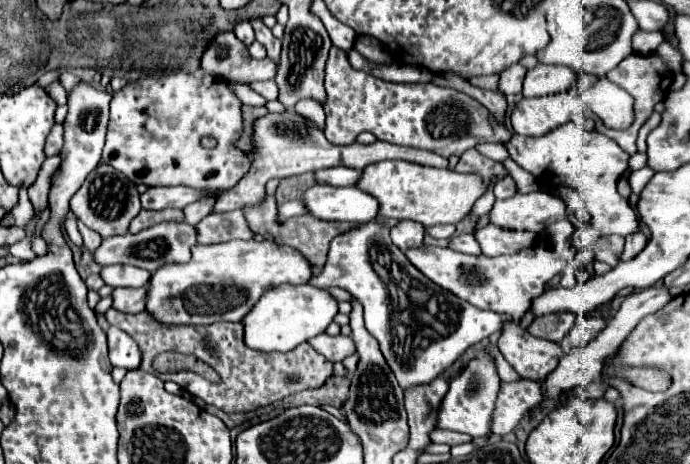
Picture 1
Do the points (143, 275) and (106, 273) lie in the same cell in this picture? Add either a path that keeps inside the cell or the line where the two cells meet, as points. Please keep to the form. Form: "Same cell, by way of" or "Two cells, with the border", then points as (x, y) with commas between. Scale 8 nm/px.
Same cell, by way of (110, 275)

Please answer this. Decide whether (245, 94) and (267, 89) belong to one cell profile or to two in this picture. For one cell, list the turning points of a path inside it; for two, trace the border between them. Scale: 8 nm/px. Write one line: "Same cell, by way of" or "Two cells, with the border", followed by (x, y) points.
Two cells, with the border (249, 84), (249, 86), (251, 86), (251, 88), (256, 93), (262, 95), (267, 101)

